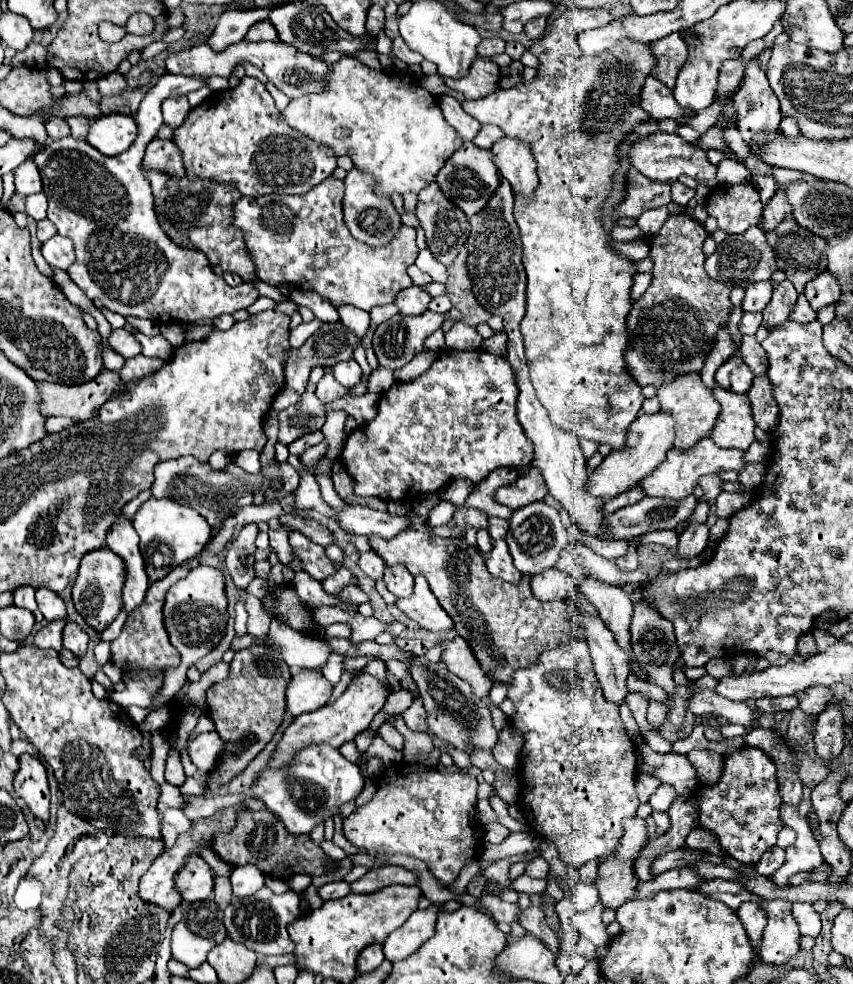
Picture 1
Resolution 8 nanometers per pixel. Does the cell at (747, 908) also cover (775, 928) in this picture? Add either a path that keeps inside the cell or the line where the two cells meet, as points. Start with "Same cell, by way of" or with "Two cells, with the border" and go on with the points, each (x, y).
Two cells, with the border (758, 952), (759, 944), (761, 943), (762, 938), (762, 931), (764, 931), (764, 927), (766, 927), (767, 923), (766, 912), (760, 907), (761, 903)

